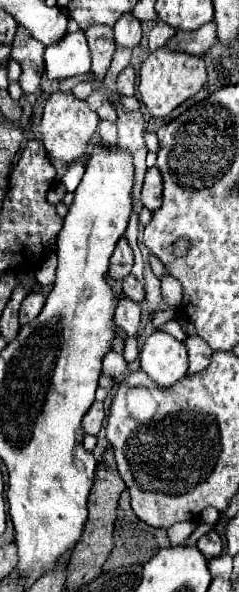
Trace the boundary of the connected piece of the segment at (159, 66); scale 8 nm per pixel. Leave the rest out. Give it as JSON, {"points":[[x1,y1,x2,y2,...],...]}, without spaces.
{"points":[[161,46,155,52,149,52,149,56,141,66,139,98,151,116,163,118,171,114,171,110,177,108,181,102,197,94,205,84,207,84,207,66,201,56,193,56,181,50,169,50,167,46]]}

